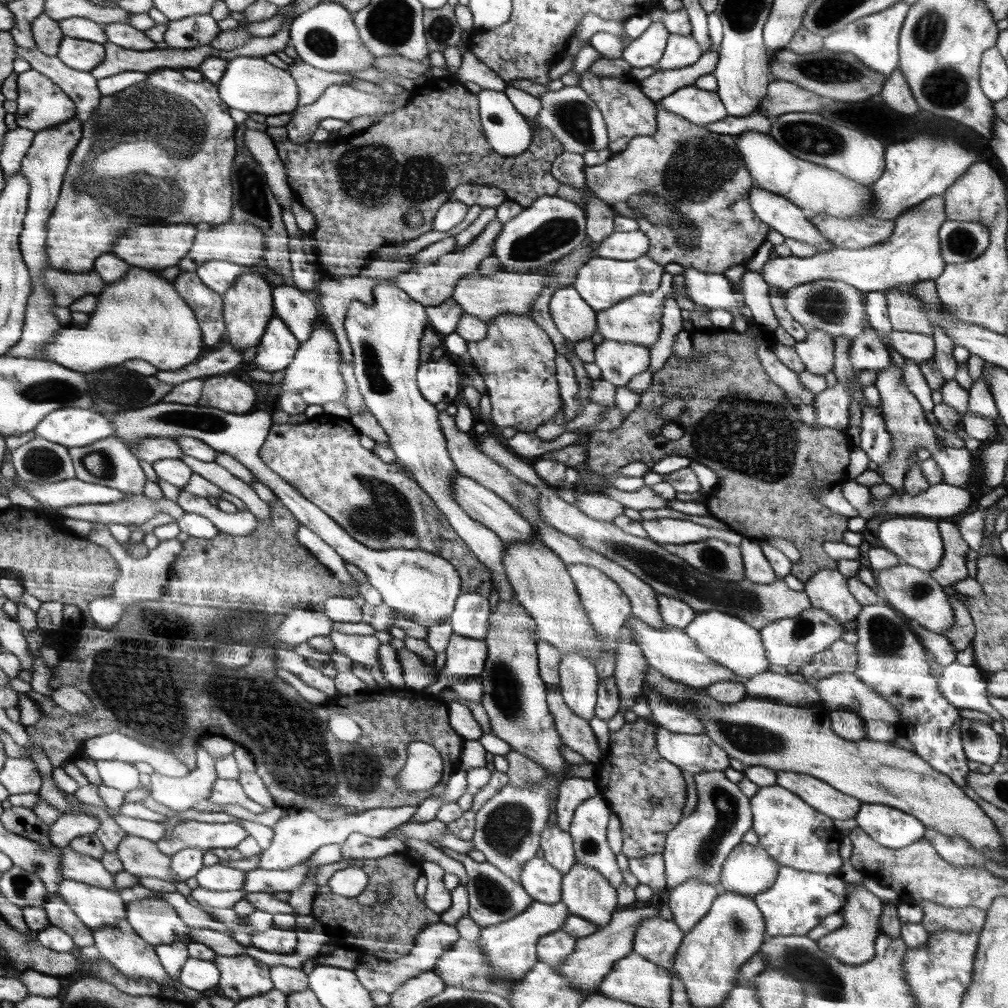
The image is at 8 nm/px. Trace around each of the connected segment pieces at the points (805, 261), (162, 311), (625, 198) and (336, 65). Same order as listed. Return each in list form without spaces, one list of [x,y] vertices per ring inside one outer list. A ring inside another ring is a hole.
[[[931,196],[896,218],[893,234],[884,242],[861,249],[835,247],[811,257],[778,256],[763,266],[761,277],[769,287],[789,290],[799,284],[829,278],[854,285],[866,293],[885,291],[904,283],[936,280],[946,262],[941,257],[939,228],[946,222],[945,196]]]
[[[131,265],[121,279],[106,284],[97,297],[98,306],[91,312],[88,323],[80,327],[66,326],[60,335],[54,336],[54,340],[46,344],[44,348],[46,361],[64,365],[65,368],[78,370],[78,372],[92,372],[104,366],[122,364],[124,360],[140,358],[154,364],[159,371],[174,371],[194,362],[194,358],[202,352],[204,337],[198,328],[198,319],[178,294],[174,284],[161,274],[156,274],[156,270]]]
[[[658,103],[658,132],[647,138],[636,138],[631,142],[628,148],[622,152],[613,154],[606,162],[588,166],[585,168],[585,177],[587,188],[600,200],[609,204],[609,207],[616,212],[616,215],[628,216],[639,220],[639,230],[648,233],[651,238],[648,250],[645,255],[652,257],[658,264],[666,265],[670,262],[677,262],[686,269],[688,267],[697,268],[699,271],[707,273],[723,273],[730,267],[746,265],[756,254],[762,243],[768,240],[770,225],[758,217],[749,203],[749,192],[756,186],[755,180],[746,168],[745,159],[741,156],[738,149],[739,135],[718,134],[710,132],[706,127],[694,125],[685,117],[668,112],[662,109],[663,106]]]
[[[321,1],[314,8],[300,13],[290,23],[290,43],[298,56],[312,66],[322,70],[346,73],[373,67],[376,56],[361,40],[354,15],[334,2]]]

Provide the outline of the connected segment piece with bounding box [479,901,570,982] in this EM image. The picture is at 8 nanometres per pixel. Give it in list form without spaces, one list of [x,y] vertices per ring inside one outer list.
[[[535,901],[518,916],[492,926],[481,927],[479,939],[483,944],[484,958],[492,966],[492,973],[503,981],[517,982],[538,963],[537,943],[541,936],[563,928],[569,909],[562,902],[558,904],[543,904]]]

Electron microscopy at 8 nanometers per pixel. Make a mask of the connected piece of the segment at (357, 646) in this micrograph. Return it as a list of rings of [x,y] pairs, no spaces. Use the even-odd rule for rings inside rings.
[[[330,631],[328,636],[337,652],[346,654],[353,662],[367,666],[375,674],[380,669],[377,657],[380,641],[374,635],[349,635],[338,631]]]

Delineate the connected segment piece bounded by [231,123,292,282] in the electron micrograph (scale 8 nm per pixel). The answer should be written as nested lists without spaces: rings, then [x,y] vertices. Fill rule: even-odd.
[[[244,123],[238,124],[234,131],[236,144],[236,156],[231,166],[231,185],[232,185],[232,218],[234,222],[248,222],[260,227],[265,232],[265,251],[262,264],[270,270],[281,274],[286,281],[290,282],[291,265],[288,251],[290,237],[286,232],[282,222],[282,206],[276,200],[274,193],[269,187],[269,182],[265,177],[262,167],[256,162],[252,153],[244,143],[244,133],[246,132]]]

